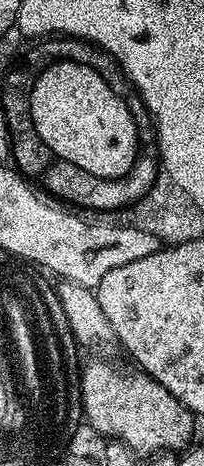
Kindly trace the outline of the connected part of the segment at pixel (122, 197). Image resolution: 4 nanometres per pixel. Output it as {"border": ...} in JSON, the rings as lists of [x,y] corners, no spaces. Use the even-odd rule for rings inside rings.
{"border":[[[143,148],[136,161],[132,164],[130,171],[124,176],[104,177],[93,175],[82,167],[75,166],[65,160],[55,160],[45,174],[42,181],[45,181],[45,190],[57,200],[76,206],[77,208],[94,208],[96,210],[117,211],[129,207],[148,193],[153,183],[160,176],[160,165],[155,157],[155,148]]]}

